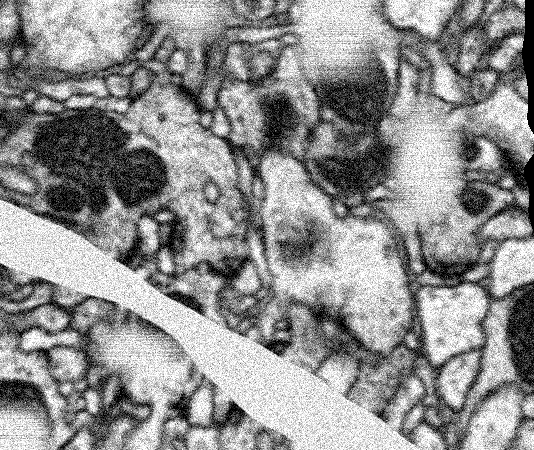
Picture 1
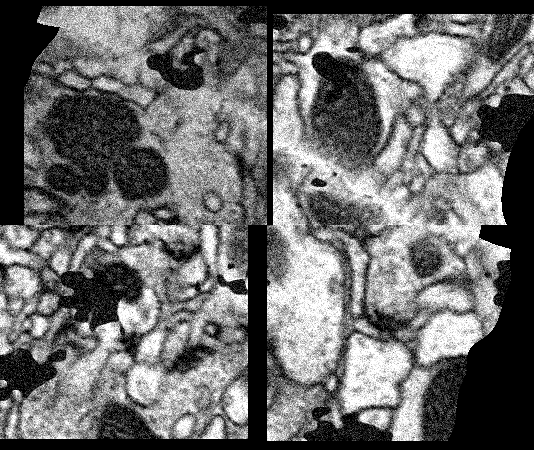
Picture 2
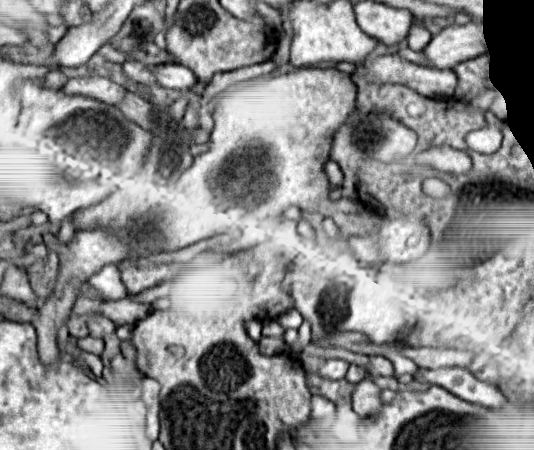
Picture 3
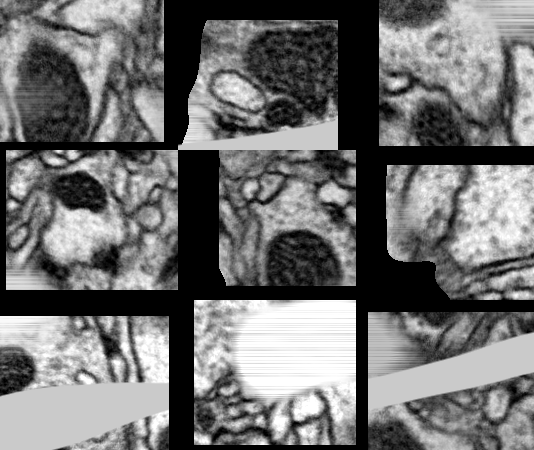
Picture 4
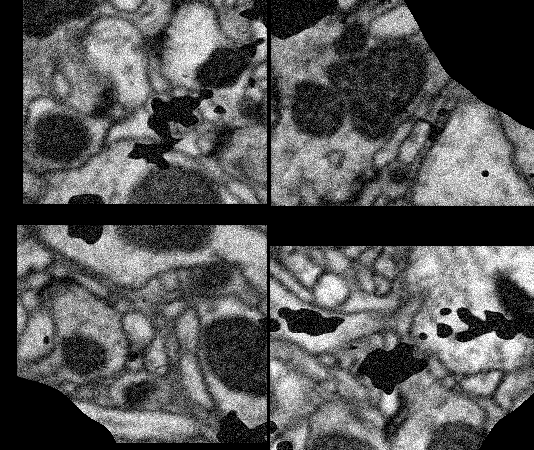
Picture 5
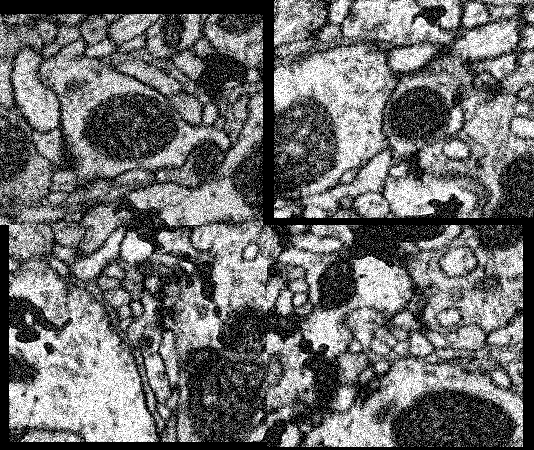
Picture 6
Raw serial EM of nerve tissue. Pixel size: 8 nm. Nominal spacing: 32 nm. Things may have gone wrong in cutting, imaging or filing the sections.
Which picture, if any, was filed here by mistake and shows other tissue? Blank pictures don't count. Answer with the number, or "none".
none

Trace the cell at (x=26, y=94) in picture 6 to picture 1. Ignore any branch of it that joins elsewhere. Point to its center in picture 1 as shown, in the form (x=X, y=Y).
(x=425, y=4)

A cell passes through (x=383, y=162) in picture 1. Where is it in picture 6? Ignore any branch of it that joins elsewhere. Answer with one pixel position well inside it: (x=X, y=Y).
(x=204, y=163)

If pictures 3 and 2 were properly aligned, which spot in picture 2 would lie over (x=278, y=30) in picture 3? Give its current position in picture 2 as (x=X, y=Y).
(x=389, y=331)

